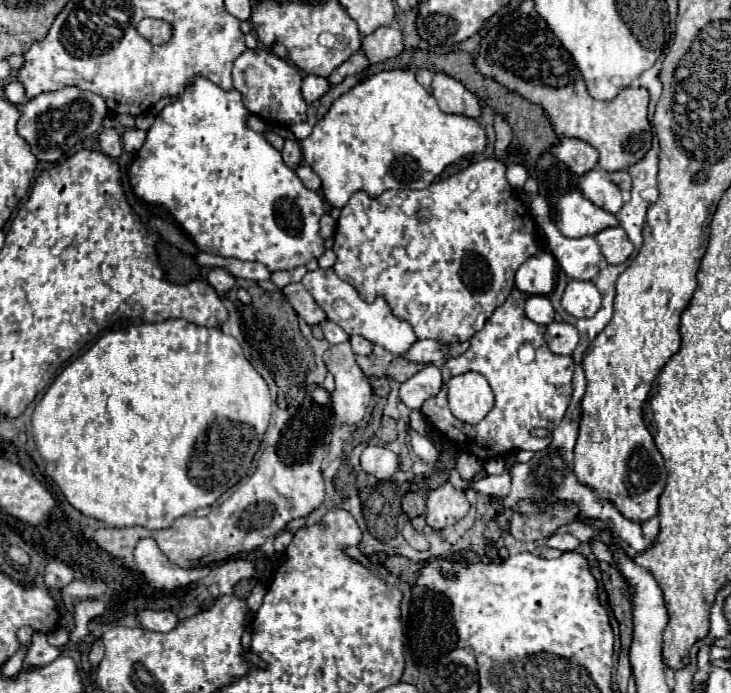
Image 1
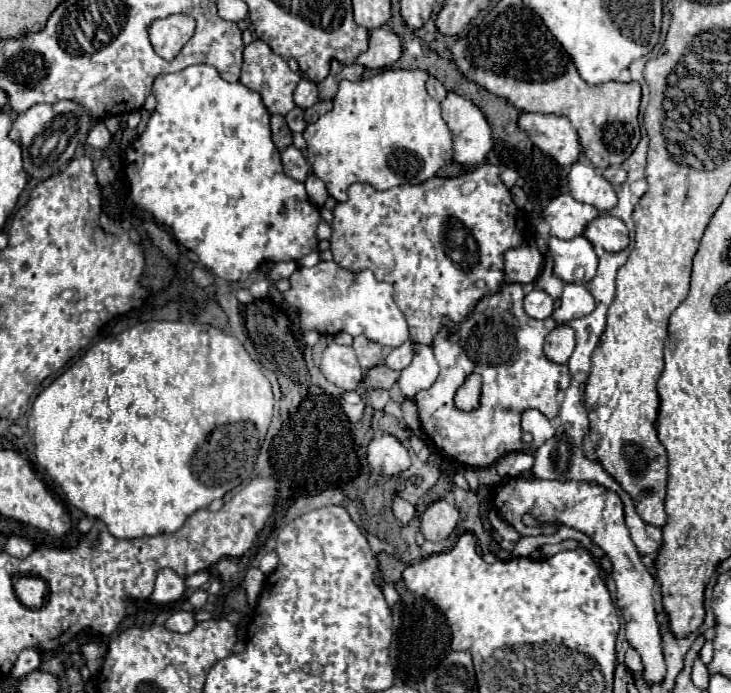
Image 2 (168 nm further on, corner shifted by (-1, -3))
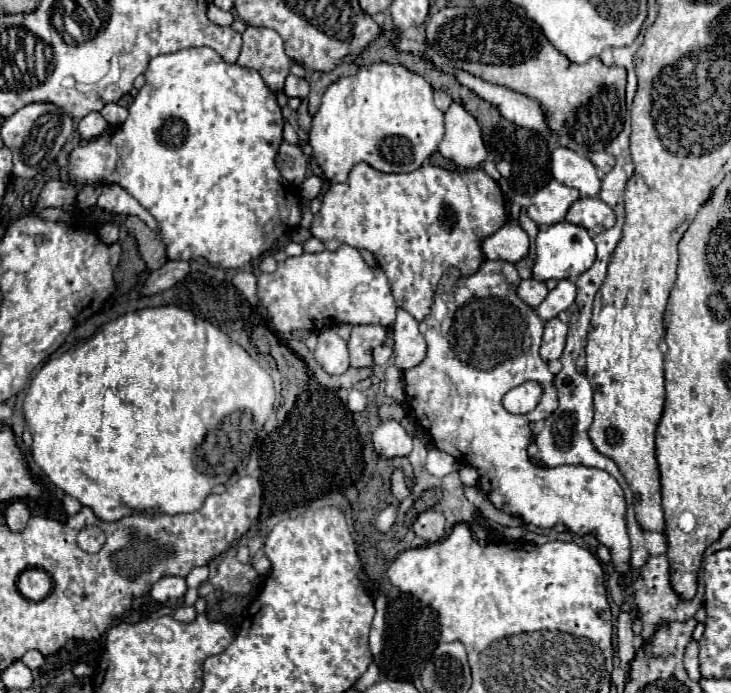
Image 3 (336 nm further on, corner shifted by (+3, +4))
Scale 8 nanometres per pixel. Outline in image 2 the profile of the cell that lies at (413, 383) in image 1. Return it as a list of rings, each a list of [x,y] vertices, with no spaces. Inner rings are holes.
[[[415,345],[415,357],[409,367],[401,371],[399,389],[407,399],[413,399],[419,391],[429,389],[439,375],[439,365],[433,357],[433,349],[427,345]]]

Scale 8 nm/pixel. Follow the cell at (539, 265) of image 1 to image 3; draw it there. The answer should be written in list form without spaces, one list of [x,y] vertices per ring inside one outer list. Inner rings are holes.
[[[507,222],[481,242],[481,252],[487,260],[507,260],[515,264],[529,252],[529,238],[517,222]]]

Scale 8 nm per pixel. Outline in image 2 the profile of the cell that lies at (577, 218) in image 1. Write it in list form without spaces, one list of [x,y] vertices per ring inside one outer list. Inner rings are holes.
[[[569,193],[555,197],[549,207],[543,211],[543,219],[551,227],[551,235],[559,239],[573,239],[585,233],[585,227],[599,217],[599,211],[593,205],[575,201]]]

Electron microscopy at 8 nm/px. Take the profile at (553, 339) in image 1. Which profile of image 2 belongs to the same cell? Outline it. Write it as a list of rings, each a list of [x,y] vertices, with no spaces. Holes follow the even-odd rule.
[[[557,325],[545,339],[545,355],[555,363],[567,363],[575,351],[575,331],[569,325]]]

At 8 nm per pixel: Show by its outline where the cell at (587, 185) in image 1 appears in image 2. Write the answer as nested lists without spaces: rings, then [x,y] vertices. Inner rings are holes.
[[[589,161],[573,163],[567,175],[567,183],[575,199],[597,207],[601,213],[611,211],[617,203],[615,189],[611,187],[611,183],[607,183],[603,175],[595,171],[595,167]]]

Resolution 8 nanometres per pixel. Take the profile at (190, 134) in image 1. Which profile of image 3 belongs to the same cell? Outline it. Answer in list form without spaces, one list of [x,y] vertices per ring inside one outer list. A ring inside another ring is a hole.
[[[201,46],[201,48],[187,48],[171,54],[161,54],[149,62],[149,68],[145,72],[145,86],[135,96],[135,102],[129,106],[129,118],[121,128],[113,134],[103,134],[95,140],[89,140],[85,144],[79,144],[69,154],[69,178],[77,182],[79,186],[87,184],[117,184],[125,188],[143,208],[151,212],[151,216],[159,224],[157,238],[165,244],[169,260],[191,260],[191,258],[205,258],[211,264],[217,264],[221,268],[243,268],[251,260],[255,260],[263,250],[269,250],[275,246],[275,242],[291,228],[299,226],[299,198],[297,190],[283,180],[279,174],[279,168],[275,166],[277,150],[283,142],[283,114],[277,104],[277,96],[267,84],[263,82],[261,74],[253,68],[243,68],[239,64],[227,64],[213,48]]]

